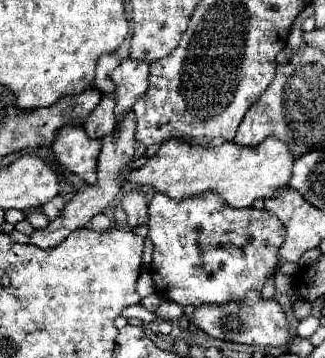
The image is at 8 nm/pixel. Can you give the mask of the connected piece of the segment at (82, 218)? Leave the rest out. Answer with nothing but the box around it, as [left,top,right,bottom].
[30,110,136,248]

